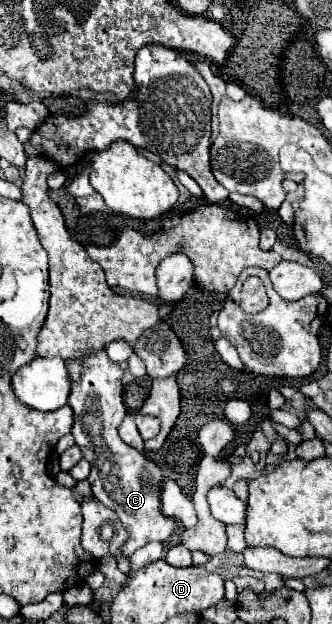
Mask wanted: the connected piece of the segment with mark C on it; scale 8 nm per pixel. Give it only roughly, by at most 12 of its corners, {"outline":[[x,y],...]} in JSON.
{"outline":[[106,351],[66,365],[72,435],[130,557],[163,543],[162,471],[118,437],[124,371]]}

